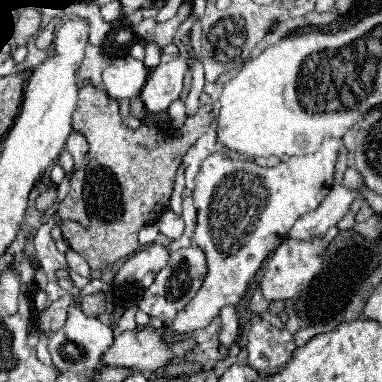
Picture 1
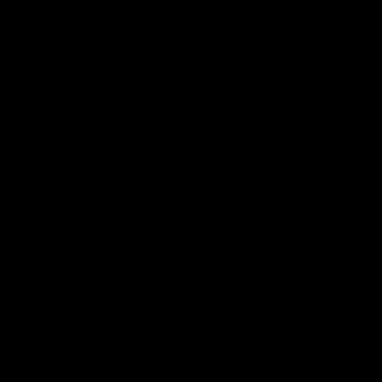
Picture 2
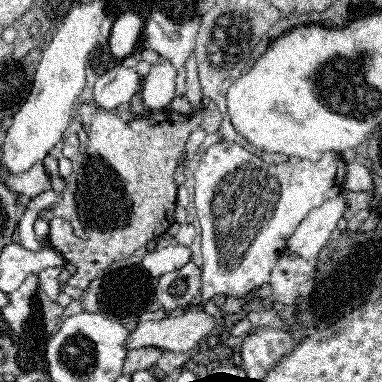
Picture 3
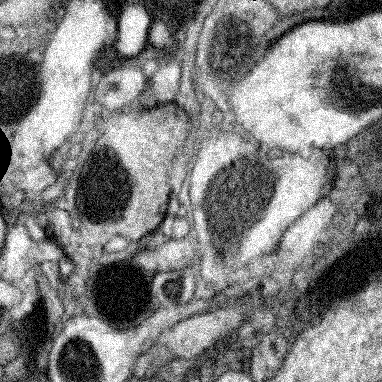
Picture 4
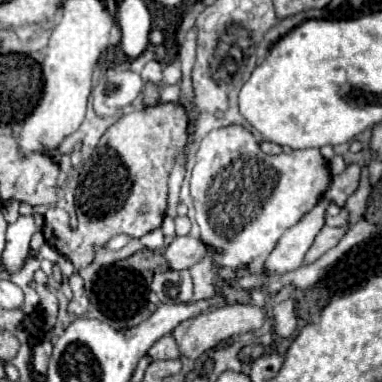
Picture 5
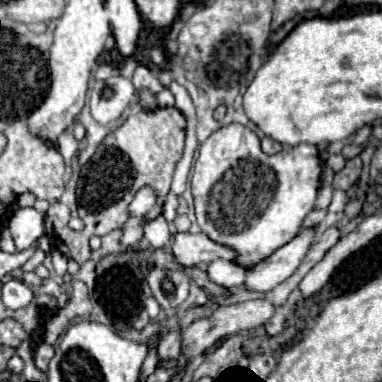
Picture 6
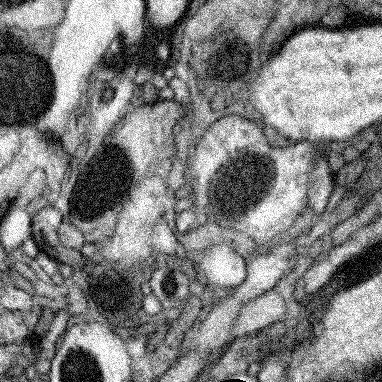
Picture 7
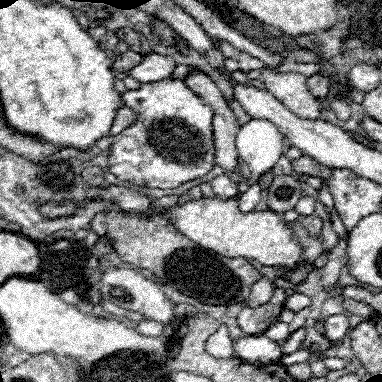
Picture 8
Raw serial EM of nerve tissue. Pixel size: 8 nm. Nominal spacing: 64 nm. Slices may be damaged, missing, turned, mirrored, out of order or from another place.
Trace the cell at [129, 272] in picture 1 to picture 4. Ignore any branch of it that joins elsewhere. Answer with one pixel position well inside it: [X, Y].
[174, 255]

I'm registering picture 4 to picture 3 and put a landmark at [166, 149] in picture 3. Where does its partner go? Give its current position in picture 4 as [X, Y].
[169, 143]

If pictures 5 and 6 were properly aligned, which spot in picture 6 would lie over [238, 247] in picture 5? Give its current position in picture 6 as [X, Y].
[237, 254]

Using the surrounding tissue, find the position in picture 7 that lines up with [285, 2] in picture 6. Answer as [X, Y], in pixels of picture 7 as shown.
[285, 5]

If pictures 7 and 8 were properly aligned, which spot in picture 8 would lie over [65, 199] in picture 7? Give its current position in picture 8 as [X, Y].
[226, 309]

